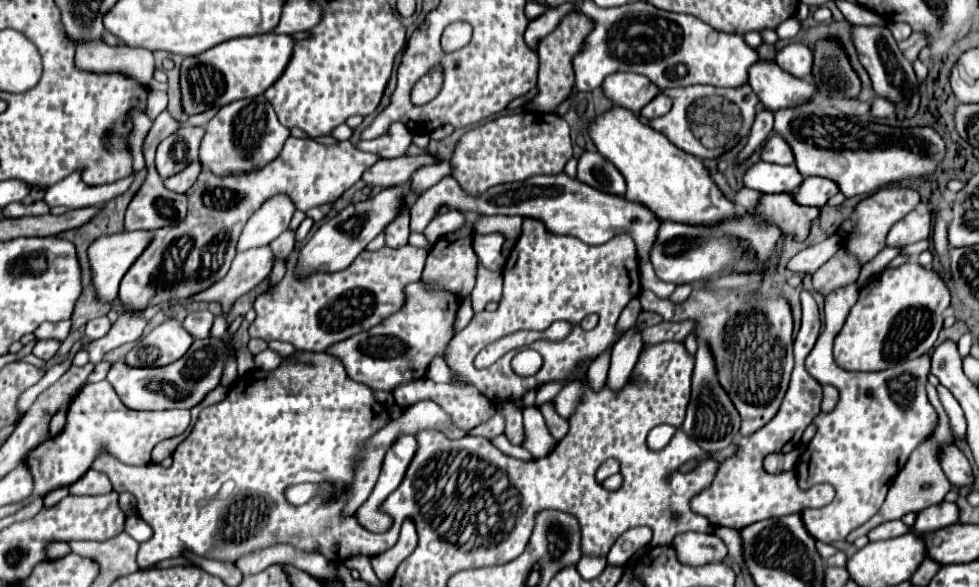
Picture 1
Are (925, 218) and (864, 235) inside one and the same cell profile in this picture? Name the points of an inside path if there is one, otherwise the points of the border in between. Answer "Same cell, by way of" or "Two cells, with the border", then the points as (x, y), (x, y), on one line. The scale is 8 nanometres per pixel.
Two cells, with the border (886, 246), (886, 238), (891, 227), (897, 221), (901, 221), (907, 213), (919, 207)

